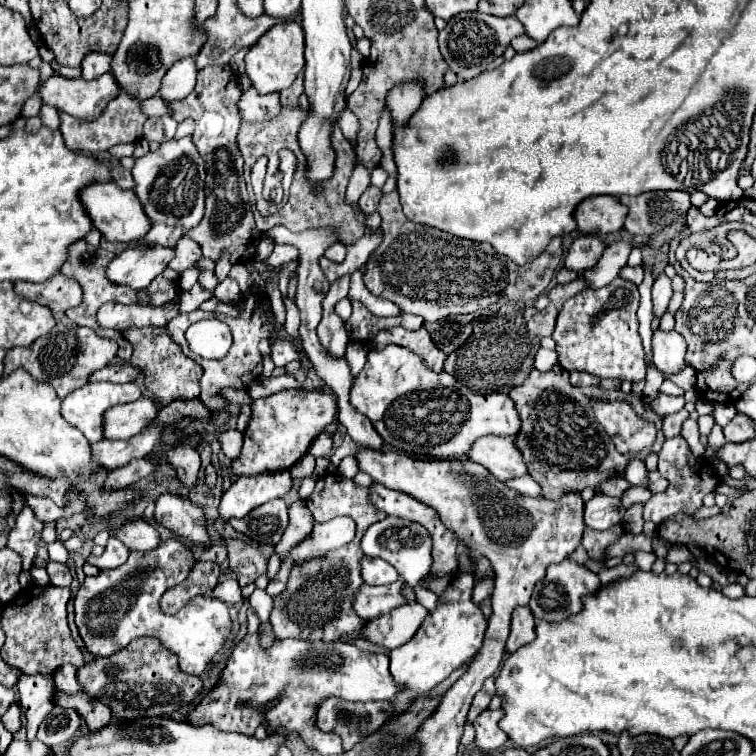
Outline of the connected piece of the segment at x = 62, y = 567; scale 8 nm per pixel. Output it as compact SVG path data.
M48 560L46 570L48 576L50 576L50 584L54 584L54 586L70 586L72 576L70 576L70 570L68 570L66 564L58 564L58 562Z

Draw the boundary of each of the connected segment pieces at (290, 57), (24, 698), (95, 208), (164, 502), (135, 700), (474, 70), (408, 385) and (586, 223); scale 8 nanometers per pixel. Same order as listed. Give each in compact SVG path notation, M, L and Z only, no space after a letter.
M280 22L272 26L246 54L246 74L252 80L258 94L268 92L280 92L284 88L290 88L290 84L296 80L296 74L302 72L302 28L298 22Z
M20 674L16 686L20 692L20 704L24 708L27 739L34 740L40 722L56 706L56 702L54 702L54 698L56 698L54 676Z
M114 182L110 184L94 184L94 188L88 188L88 192L82 192L82 204L86 204L86 210L90 210L90 218L94 220L94 228L98 228L108 242L112 244L134 244L146 236L150 230L150 218L146 216L138 196L134 190L122 190Z
M166 492L154 500L154 506L156 506L154 510L156 524L168 528L174 536L188 540L194 546L202 548L210 546L206 514L200 504L194 504L184 496Z
M136 638L126 648L114 652L106 658L92 658L82 668L78 668L78 680L84 686L86 694L96 696L100 702L110 706L114 720L138 720L146 716L172 716L176 712L188 712L194 706L194 700L202 694L204 684L198 676L184 674L178 668L176 656L162 646L158 638Z
M460 12L454 20L448 20L446 28L440 32L440 52L448 62L450 70L458 74L460 80L470 80L472 76L486 70L486 66L504 54L510 46L510 40L524 34L524 26L516 20L516 16L498 18L482 12Z
M388 344L382 350L370 350L366 358L366 366L356 376L354 386L350 390L350 402L358 412L370 418L376 432L382 436L382 440L396 450L410 454L410 456L432 456L432 458L464 458L470 452L470 446L474 440L496 434L496 436L516 436L522 422L518 416L518 410L514 408L514 402L508 394L494 392L494 394L472 394L468 388L456 388L456 378L446 372L432 372L428 370L414 352Z
M592 196L578 204L574 220L582 234L614 234L624 228L628 208L616 196Z

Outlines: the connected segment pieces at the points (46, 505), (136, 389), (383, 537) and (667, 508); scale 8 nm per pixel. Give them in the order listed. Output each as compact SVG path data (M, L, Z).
M22 492L22 496L24 496L26 504L32 506L34 516L36 516L38 520L42 520L42 522L50 522L50 520L56 522L56 520L60 520L60 518L68 518L68 516L72 516L72 514L76 514L76 512L82 512L82 508L84 508L84 500L82 500L80 496L78 496L78 500L72 500L70 506L64 506L64 508L56 506L56 504L50 502L48 498L34 498L34 496L24 494L24 492Z
M88 382L86 386L70 392L70 396L66 396L62 400L62 414L66 418L68 424L76 426L78 430L84 432L84 436L90 443L103 439L103 416L108 408L112 408L114 404L126 404L132 400L138 400L142 396L142 388L136 382L128 382L128 384L114 384L114 382Z
M386 516L384 520L372 524L364 538L362 538L362 550L366 556L376 556L376 558L384 558L388 560L400 574L400 578L410 584L415 589L417 602L427 608L429 611L437 608L437 596L430 590L420 587L419 582L422 576L426 576L432 568L432 536L430 532L418 524L418 522L410 522L404 518L394 518L394 516Z
M682 436L670 438L664 442L664 446L658 455L658 472L670 482L666 492L654 494L646 504L644 504L644 520L650 520L654 524L660 524L666 518L672 518L676 514L694 514L702 506L702 498L710 492L716 490L718 478L716 472L710 466L710 460L706 458L696 458L692 456L686 440Z

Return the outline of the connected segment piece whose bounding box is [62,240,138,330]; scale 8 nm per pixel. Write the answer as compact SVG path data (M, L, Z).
M78 240L78 244L74 244L74 248L70 248L70 260L62 266L62 274L80 282L80 286L84 290L84 300L78 308L68 310L66 316L70 320L74 320L78 326L88 326L92 330L98 330L98 324L96 324L98 308L106 302L126 302L126 294L130 294L132 302L138 302L138 292L136 290L132 290L130 286L114 284L106 278L106 264L110 264L110 260L114 260L114 252L102 250L102 248L92 248L84 240Z

